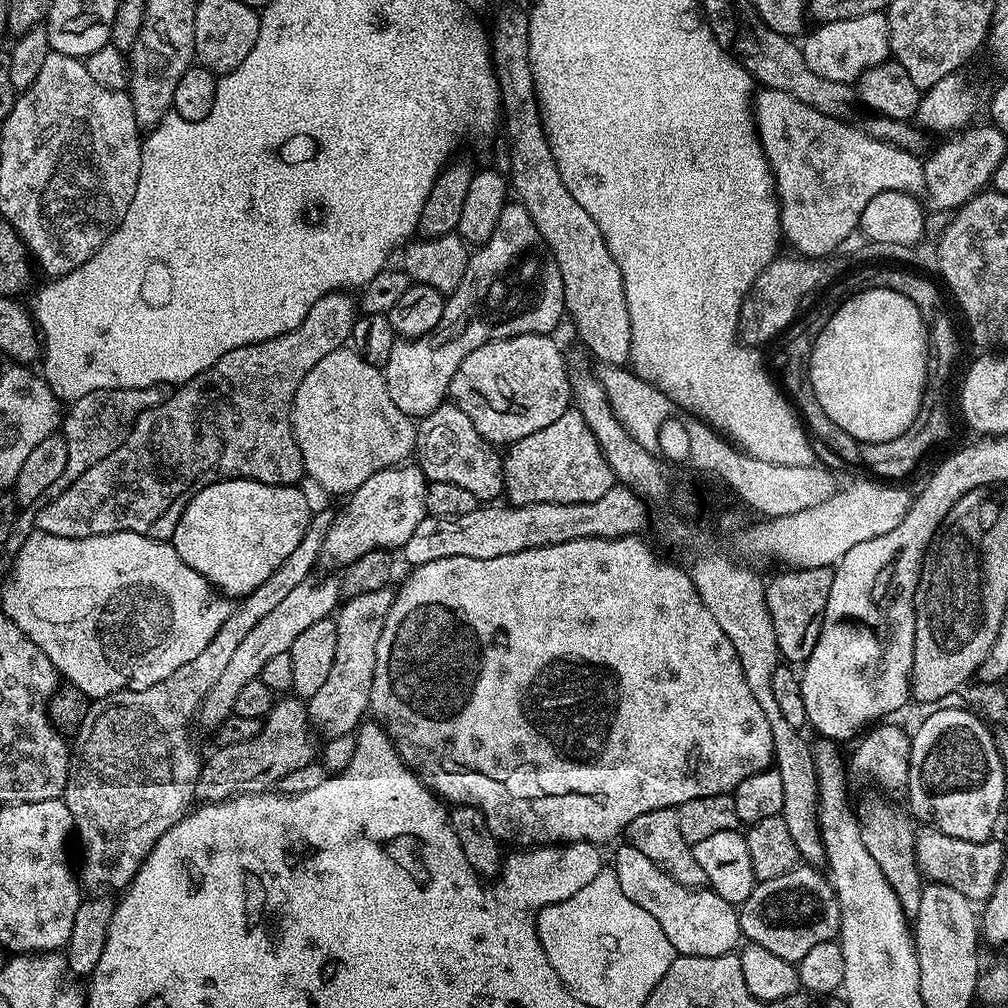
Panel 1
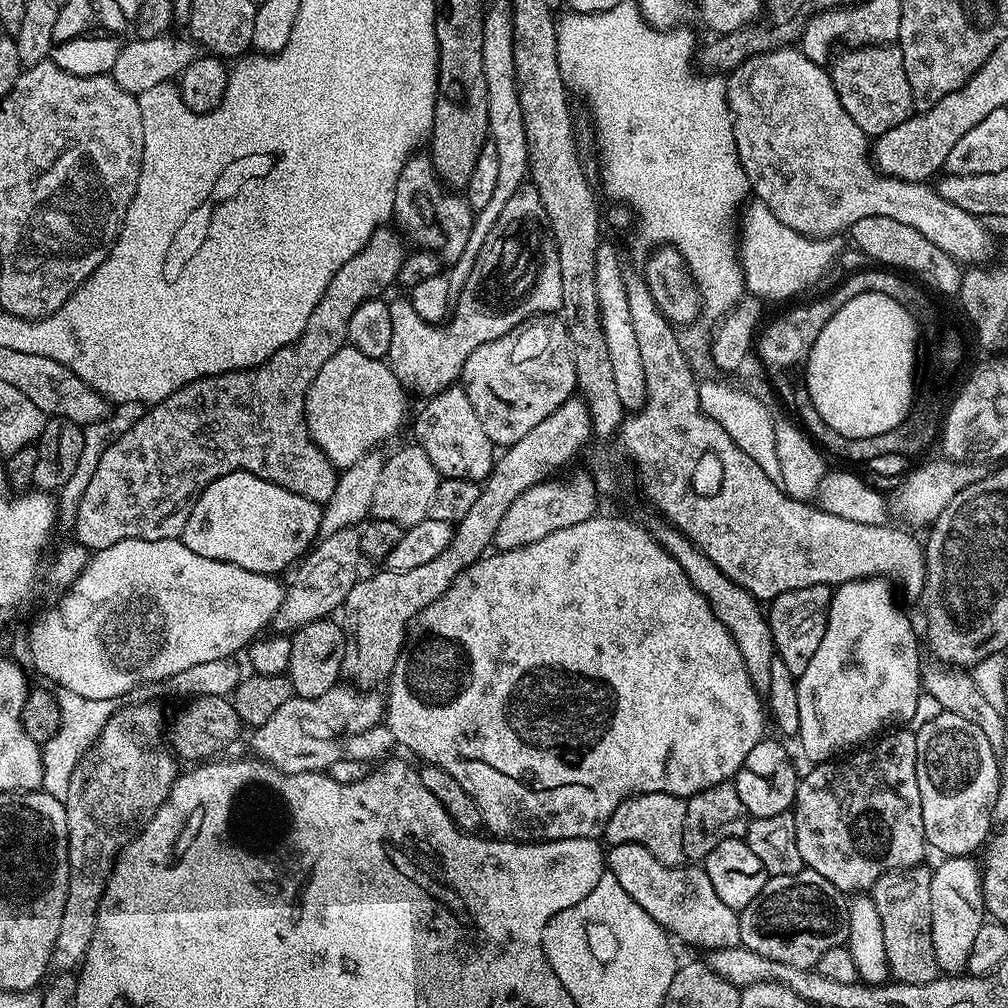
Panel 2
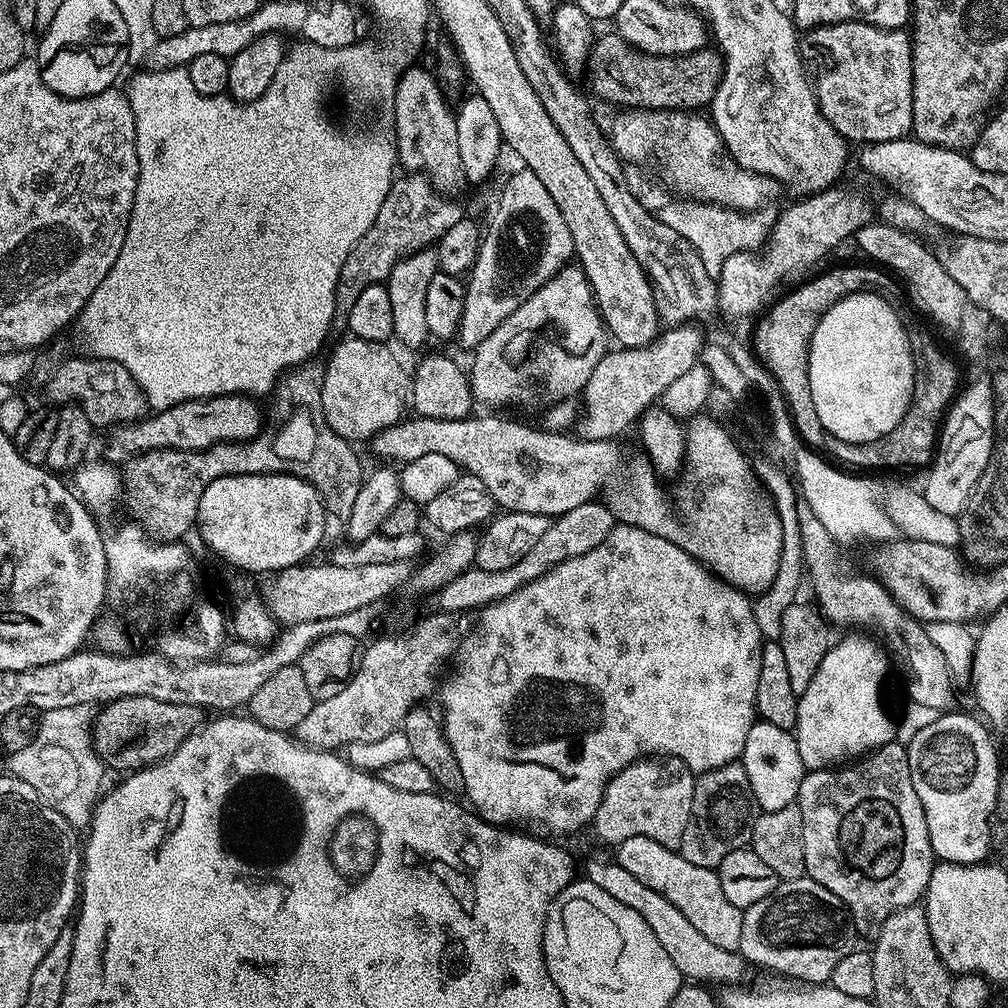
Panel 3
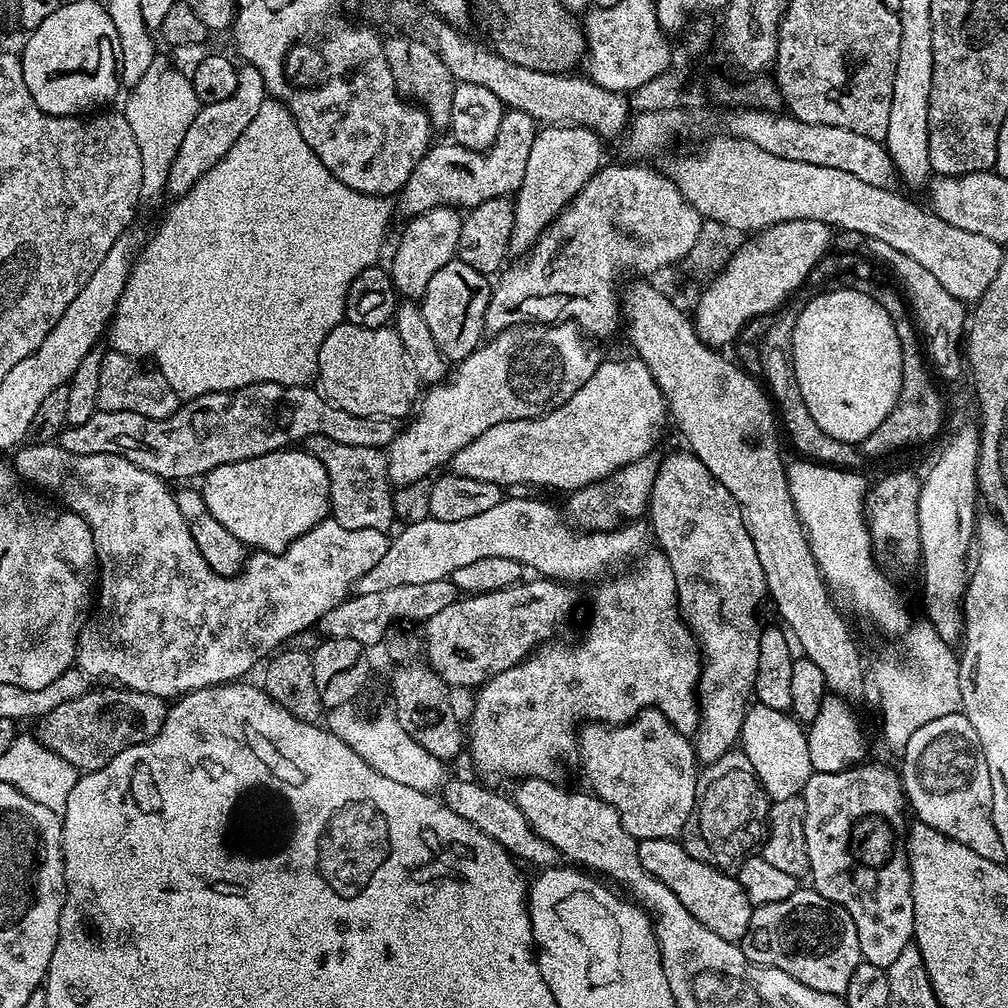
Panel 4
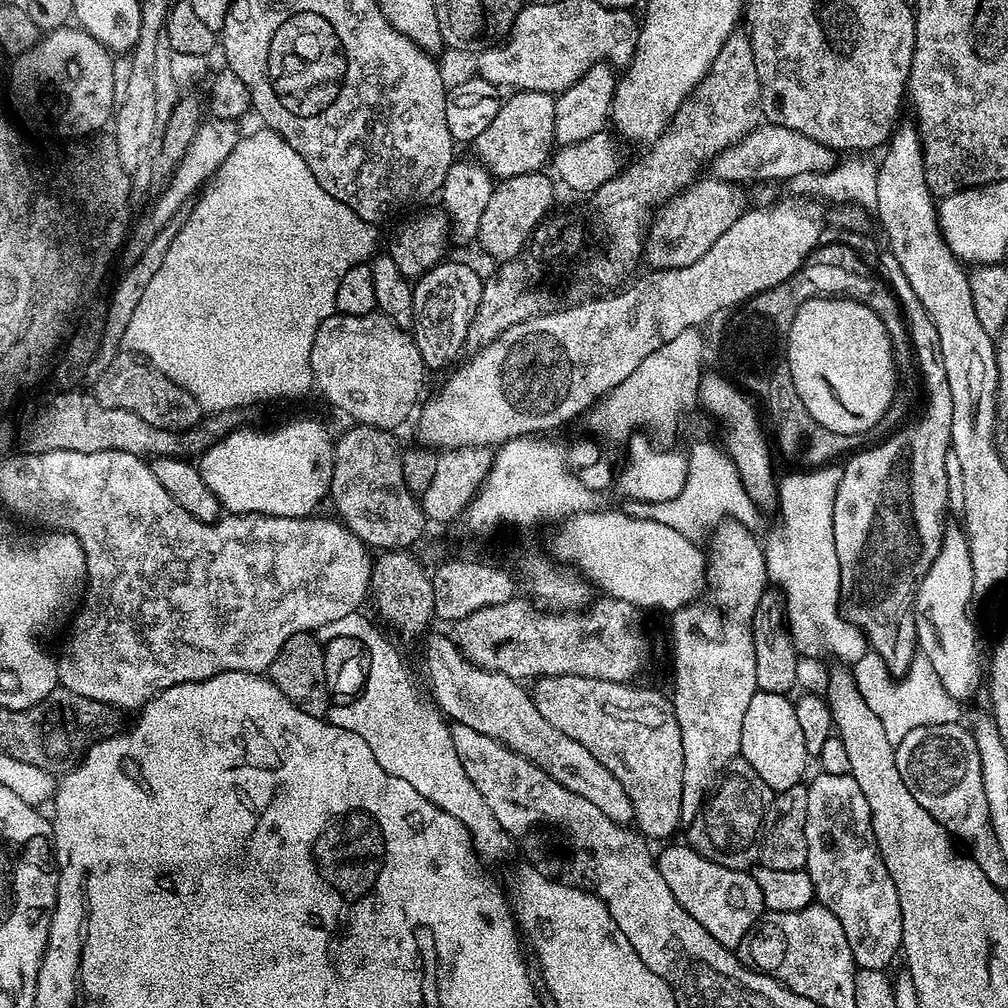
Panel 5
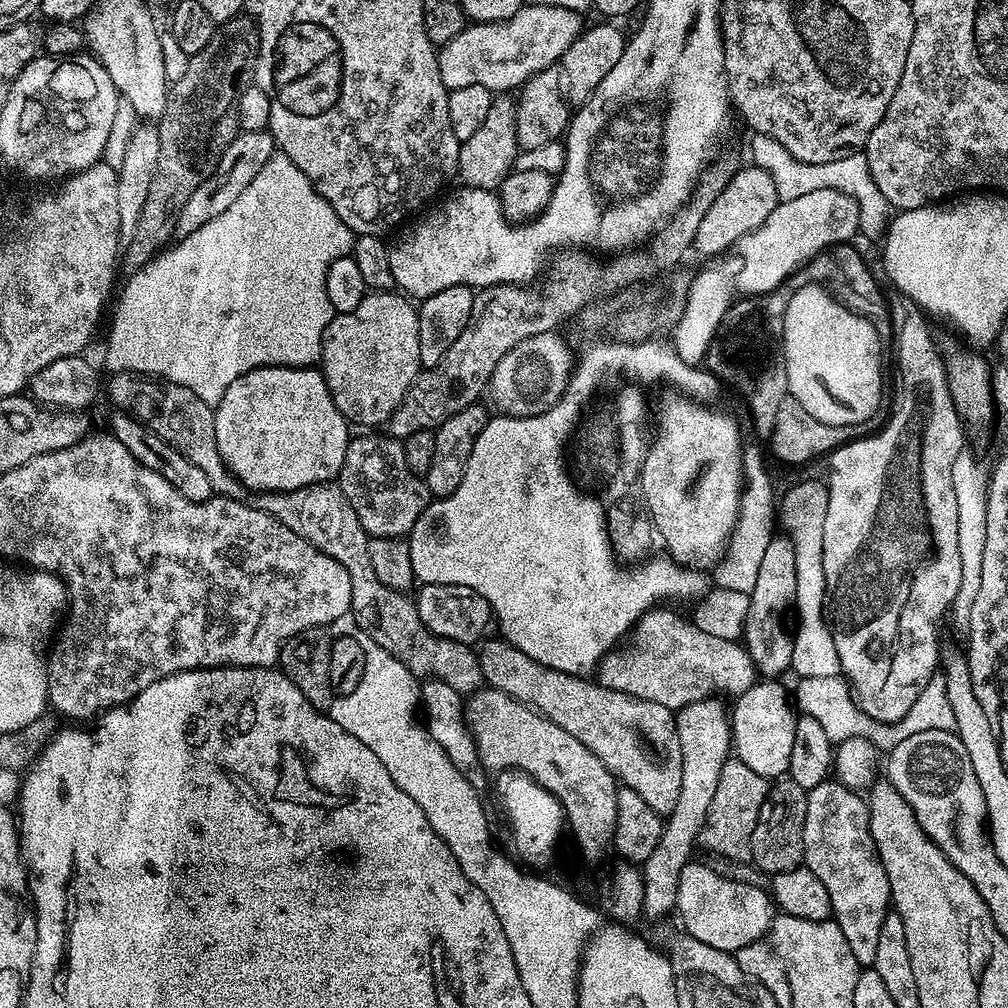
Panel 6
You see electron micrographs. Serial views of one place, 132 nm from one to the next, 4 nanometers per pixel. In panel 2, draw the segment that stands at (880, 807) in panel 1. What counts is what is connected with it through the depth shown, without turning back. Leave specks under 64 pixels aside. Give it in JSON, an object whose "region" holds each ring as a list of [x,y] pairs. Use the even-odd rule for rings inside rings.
{"region":[[[926,866],[901,868],[887,872],[878,878],[878,882],[870,889],[874,906],[878,910],[878,918],[882,918],[882,942],[886,944],[886,962],[893,981],[901,984],[925,984],[941,975],[941,968],[934,958],[934,938],[930,922],[930,882],[932,868]]]}

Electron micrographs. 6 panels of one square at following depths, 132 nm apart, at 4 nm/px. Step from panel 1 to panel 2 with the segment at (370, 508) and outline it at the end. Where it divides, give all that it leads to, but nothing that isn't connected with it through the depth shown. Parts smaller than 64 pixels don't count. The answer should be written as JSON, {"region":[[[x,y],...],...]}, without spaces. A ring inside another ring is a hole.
{"region":[[[409,442],[405,448],[389,455],[378,477],[378,486],[374,489],[374,502],[371,515],[377,520],[393,520],[405,528],[413,528],[418,522],[428,519],[430,501],[434,499],[434,490],[438,490],[441,475],[436,471],[434,462],[426,458],[419,444]]]}

